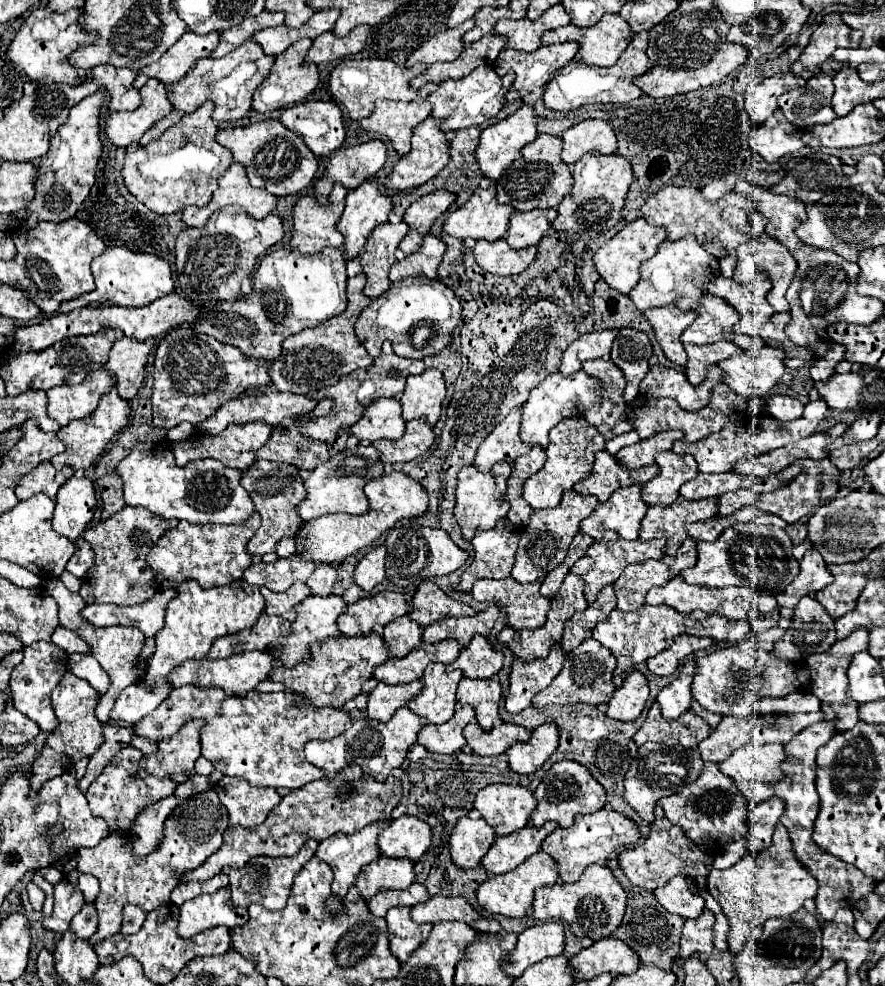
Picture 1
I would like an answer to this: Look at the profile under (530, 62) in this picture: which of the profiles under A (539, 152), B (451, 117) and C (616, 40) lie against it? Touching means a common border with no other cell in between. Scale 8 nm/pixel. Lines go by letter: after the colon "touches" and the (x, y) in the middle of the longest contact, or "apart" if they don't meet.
A: apart
B: touches (504, 75)
C: touches (564, 41)

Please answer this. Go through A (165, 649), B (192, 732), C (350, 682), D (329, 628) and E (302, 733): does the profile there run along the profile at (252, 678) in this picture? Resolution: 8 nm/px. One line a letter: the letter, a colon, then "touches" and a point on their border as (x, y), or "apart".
A: touches (177, 666)
B: apart
C: touches (267, 676)
D: touches (274, 657)
E: touches (214, 687)

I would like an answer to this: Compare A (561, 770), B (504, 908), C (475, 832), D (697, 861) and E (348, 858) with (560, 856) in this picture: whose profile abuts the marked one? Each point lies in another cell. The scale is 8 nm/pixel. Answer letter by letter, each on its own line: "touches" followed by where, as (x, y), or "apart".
A: touches (578, 815)
B: touches (554, 860)
C: apart
D: touches (631, 845)
E: apart

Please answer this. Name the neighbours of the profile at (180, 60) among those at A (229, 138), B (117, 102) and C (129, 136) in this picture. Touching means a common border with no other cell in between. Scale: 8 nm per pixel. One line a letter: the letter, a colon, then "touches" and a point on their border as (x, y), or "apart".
A: apart
B: touches (133, 84)
C: touches (155, 79)

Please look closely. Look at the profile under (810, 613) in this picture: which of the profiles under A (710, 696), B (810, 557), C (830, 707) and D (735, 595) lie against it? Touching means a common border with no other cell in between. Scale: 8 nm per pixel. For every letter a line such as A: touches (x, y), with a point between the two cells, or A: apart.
A: touches (777, 656)
B: touches (805, 595)
C: touches (818, 652)
D: apart

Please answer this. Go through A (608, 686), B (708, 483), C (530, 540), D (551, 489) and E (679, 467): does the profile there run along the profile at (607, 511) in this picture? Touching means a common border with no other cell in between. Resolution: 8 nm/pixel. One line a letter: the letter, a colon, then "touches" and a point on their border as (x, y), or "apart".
A: apart
B: apart
C: touches (587, 516)
D: apart
E: touches (641, 496)

